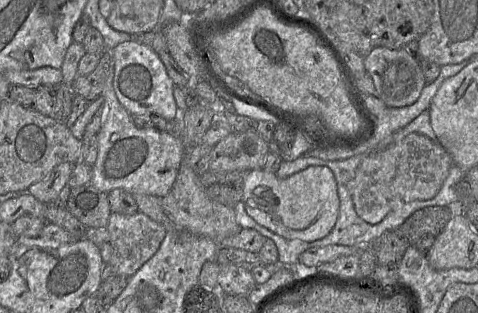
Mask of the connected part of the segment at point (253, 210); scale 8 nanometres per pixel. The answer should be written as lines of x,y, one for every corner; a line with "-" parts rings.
310,166
285,179
263,168
245,172
242,202
258,224
288,240
314,241
326,237
339,215
337,183
325,166

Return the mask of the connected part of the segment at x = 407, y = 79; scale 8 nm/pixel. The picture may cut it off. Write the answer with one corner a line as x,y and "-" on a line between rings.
406,47
399,49
374,48
364,56
364,66
366,72
372,78
379,98
388,108
402,108
412,105
420,97
422,89
427,84
420,60

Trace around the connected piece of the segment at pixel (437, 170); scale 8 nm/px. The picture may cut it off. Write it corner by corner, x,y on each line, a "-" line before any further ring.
418,133
408,134
381,152
371,152
358,166
352,179
352,200
357,215
375,225
389,212
408,202
434,198
452,164
451,156
438,141

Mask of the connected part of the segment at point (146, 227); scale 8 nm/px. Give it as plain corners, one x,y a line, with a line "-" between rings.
138,211
133,215
111,213
107,225
111,237
113,254
109,264
114,267
115,274
131,277
159,249
167,230
164,226

